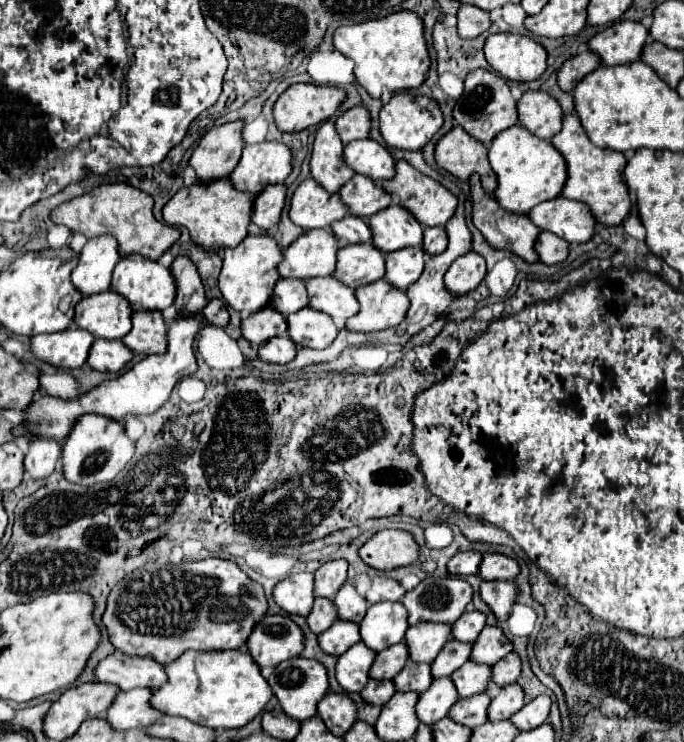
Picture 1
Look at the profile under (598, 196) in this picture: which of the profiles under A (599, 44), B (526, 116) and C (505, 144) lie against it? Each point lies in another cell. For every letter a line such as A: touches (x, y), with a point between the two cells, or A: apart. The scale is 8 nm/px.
A: apart
B: touches (560, 128)
C: touches (564, 160)

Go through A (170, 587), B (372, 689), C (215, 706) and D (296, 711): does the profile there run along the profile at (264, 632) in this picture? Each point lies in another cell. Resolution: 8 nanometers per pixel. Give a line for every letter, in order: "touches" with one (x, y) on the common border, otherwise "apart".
A: touches (254, 627)
B: apart
C: touches (252, 656)
D: touches (286, 659)

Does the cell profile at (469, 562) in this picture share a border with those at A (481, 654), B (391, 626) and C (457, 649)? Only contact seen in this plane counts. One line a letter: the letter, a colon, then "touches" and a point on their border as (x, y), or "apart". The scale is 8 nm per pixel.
A: apart
B: apart
C: apart

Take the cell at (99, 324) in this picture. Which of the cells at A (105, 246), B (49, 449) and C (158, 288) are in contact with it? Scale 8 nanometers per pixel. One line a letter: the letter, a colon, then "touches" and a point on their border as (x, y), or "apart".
A: touches (97, 293)
B: apart
C: touches (123, 298)

